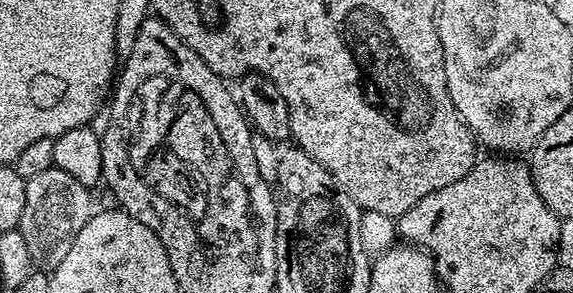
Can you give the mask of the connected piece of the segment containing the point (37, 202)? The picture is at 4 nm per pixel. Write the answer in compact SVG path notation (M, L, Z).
M57 166L45 169L45 173L37 173L37 177L27 180L25 209L17 230L21 237L25 237L32 268L50 273L57 269L57 265L61 265L61 260L73 246L73 237L81 233L93 214L91 194L89 188L79 181L73 181L65 169Z

